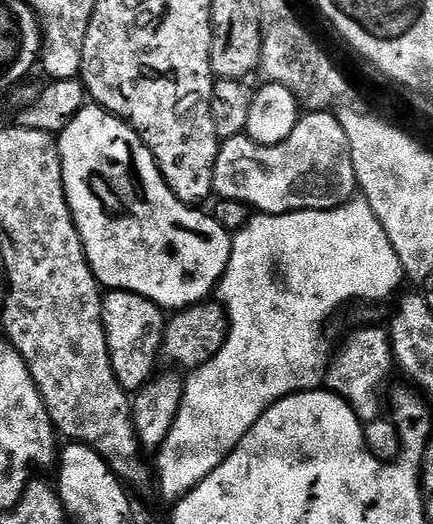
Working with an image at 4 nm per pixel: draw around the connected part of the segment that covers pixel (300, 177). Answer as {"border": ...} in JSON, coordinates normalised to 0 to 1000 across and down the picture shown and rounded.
{"border":[[[702,216],[686,244],[649,275],[596,279],[568,254],[522,265],[506,281],[492,328],[494,368],[508,380],[557,385],[587,397],[598,408],[674,408],[688,401],[746,401],[746,317],[737,317],[737,271],[746,271],[746,225],[716,225]]]}

